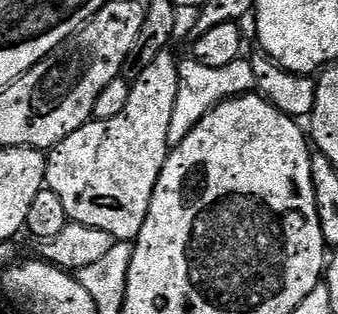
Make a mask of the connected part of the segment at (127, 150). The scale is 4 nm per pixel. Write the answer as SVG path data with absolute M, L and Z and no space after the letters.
M170 49L163 50L161 56L157 56L157 60L153 60L153 64L149 64L149 68L145 68L145 72L141 72L138 80L130 83L131 91L129 92L128 104L117 116L110 117L107 120L94 119L87 122L81 128L77 128L77 132L65 136L65 140L61 140L51 147L47 154L47 180L45 186L46 189L51 190L57 196L57 200L61 200L70 221L80 222L89 228L101 228L101 232L109 232L109 236L113 236L120 242L131 242L138 238L141 228L145 224L145 216L149 212L149 204L153 200L153 188L157 188L161 168L165 164L169 153L169 120L173 120L173 104L177 100L177 84L179 83L179 62L171 53Z

